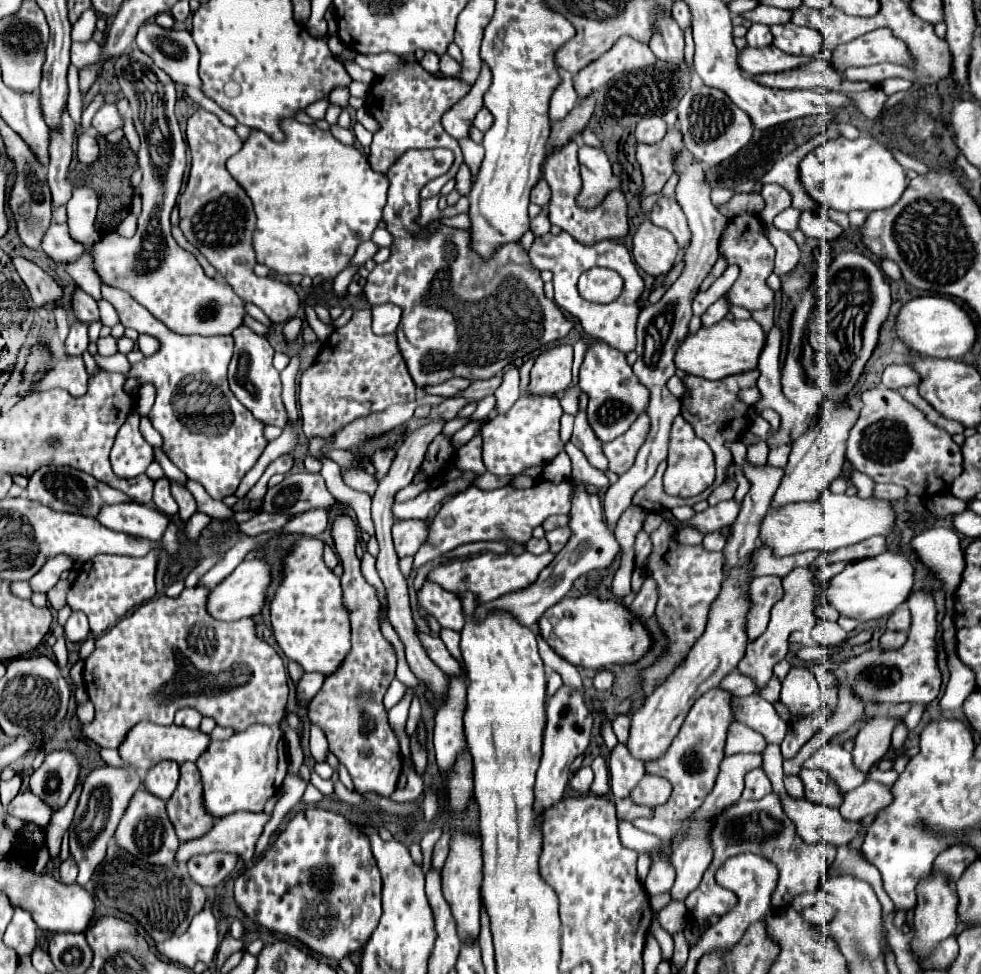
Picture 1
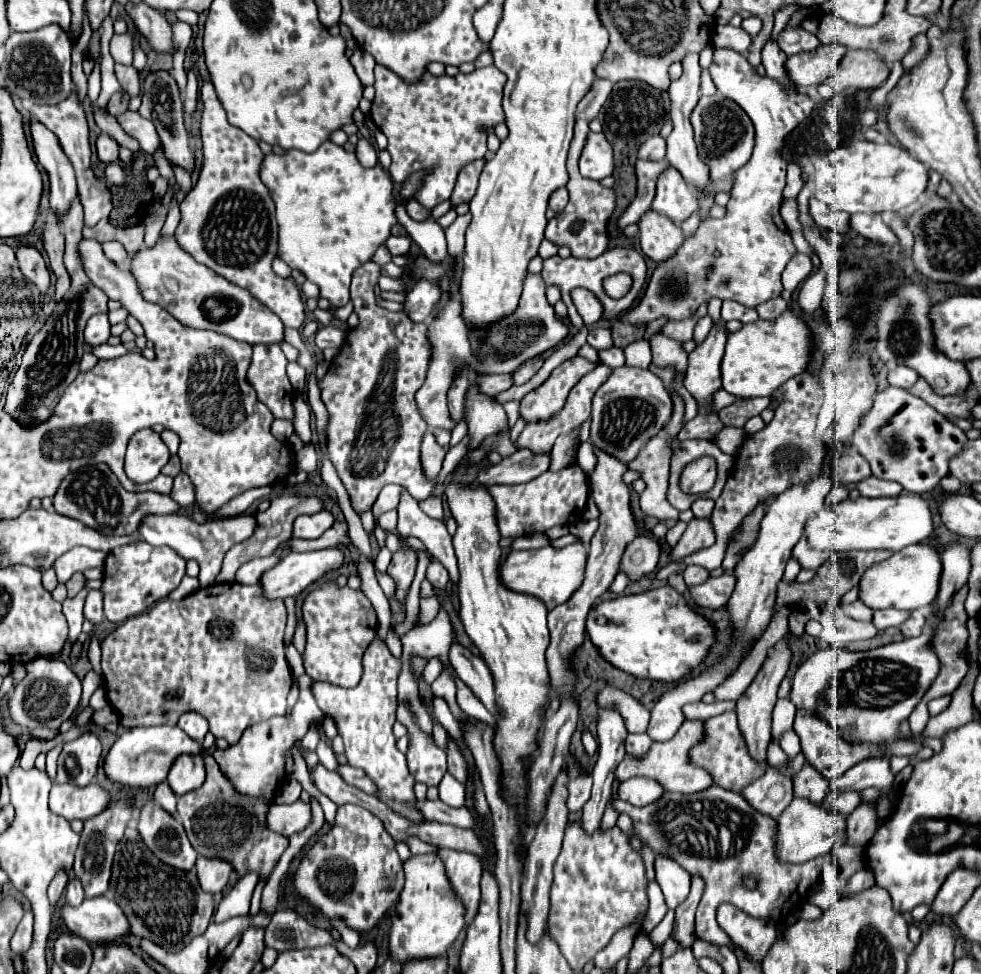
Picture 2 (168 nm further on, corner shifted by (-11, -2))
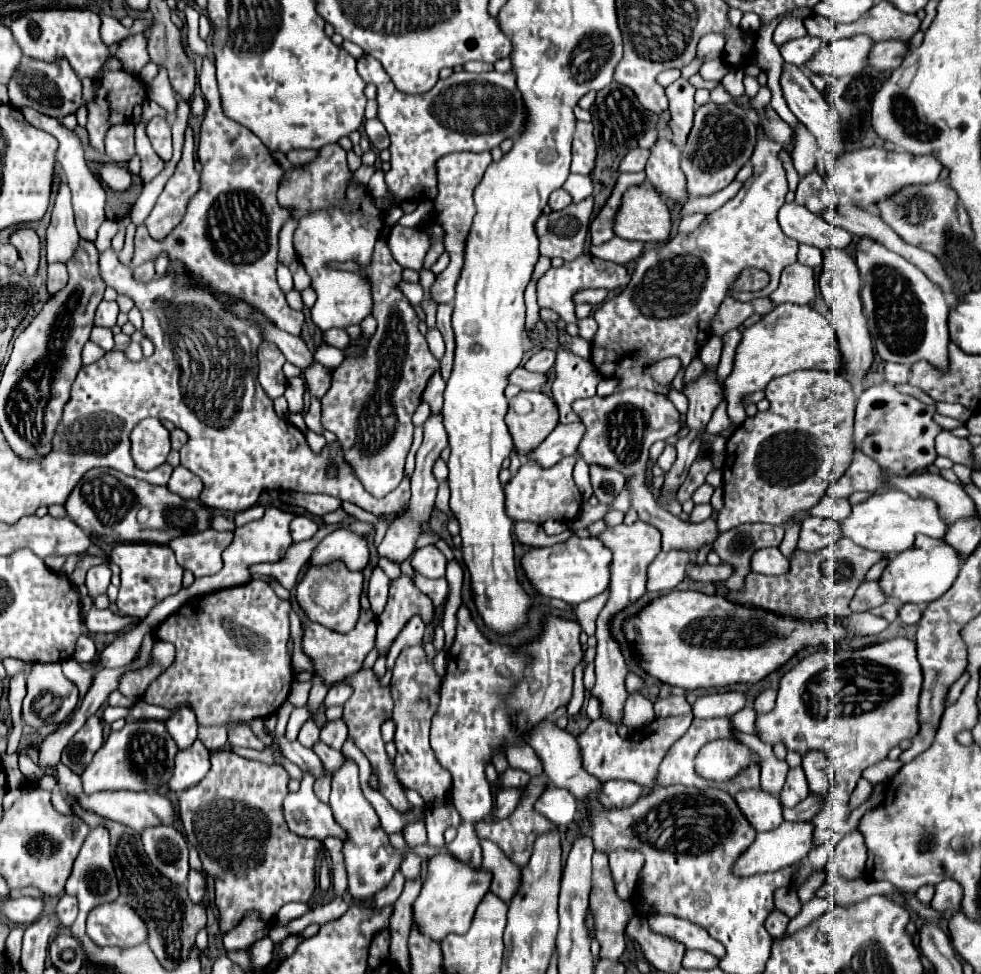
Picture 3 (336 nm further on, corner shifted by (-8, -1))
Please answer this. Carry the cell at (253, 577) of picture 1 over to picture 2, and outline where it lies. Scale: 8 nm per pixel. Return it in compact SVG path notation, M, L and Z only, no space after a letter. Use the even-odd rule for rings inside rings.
M338 547L310 551L310 553L290 553L276 567L262 575L264 593L270 599L294 597L308 585L316 583L330 571L338 571L344 565L344 551Z

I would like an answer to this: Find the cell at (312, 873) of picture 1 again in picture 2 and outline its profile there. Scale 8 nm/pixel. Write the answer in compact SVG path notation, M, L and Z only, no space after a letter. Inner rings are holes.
M340 805L334 827L300 861L294 885L298 895L308 899L328 919L340 915L352 929L370 931L400 897L400 891L404 887L404 869L396 851L396 841L392 839L392 835L388 835L382 821L362 807Z

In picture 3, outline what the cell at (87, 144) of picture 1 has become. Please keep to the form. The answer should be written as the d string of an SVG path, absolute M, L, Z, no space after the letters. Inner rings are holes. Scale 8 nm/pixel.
M123 122L117 126L111 126L105 134L105 156L111 162L129 162L135 154L133 148L133 124Z

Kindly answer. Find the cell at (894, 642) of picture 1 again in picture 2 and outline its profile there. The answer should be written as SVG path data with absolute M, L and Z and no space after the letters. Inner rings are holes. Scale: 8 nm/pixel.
M916 609L916 611L912 611L912 615L900 625L900 631L902 631L904 637L918 637L918 635L924 631L926 623L928 623L926 611Z

